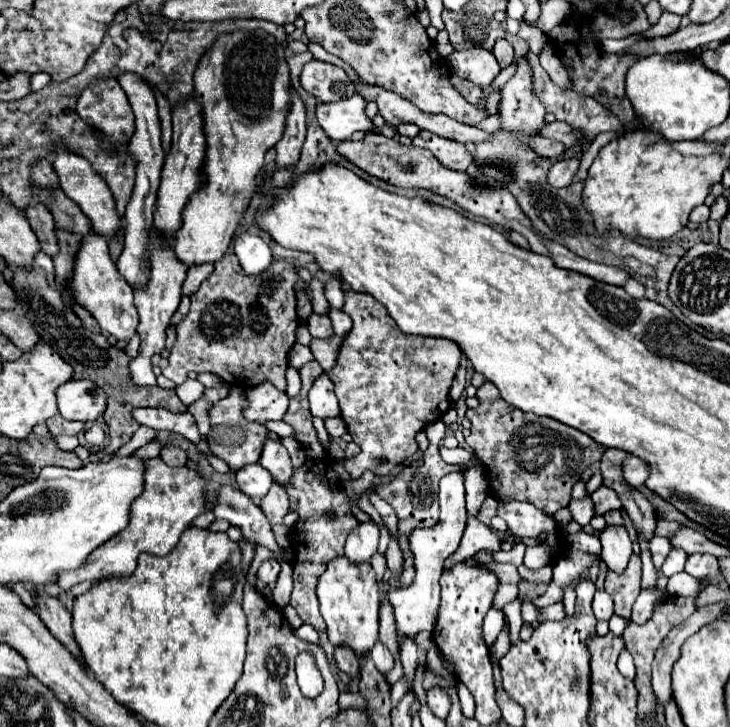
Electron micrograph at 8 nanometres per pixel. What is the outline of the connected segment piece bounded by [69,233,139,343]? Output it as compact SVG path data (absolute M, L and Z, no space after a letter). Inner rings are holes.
M91 233L81 241L81 249L75 259L75 271L73 279L69 283L69 291L75 297L75 301L85 307L99 323L103 331L117 337L117 341L129 343L137 335L139 315L135 313L133 305L133 289L127 285L127 281L119 275L117 267L109 259L107 239Z

